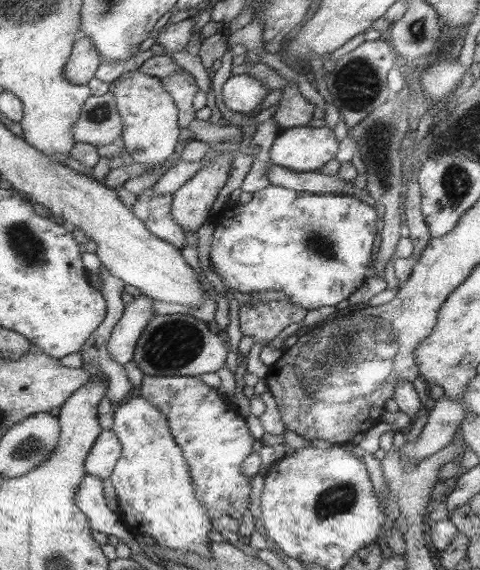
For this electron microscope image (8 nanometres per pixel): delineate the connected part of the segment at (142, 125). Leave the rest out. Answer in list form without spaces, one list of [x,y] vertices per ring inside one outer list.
[[[141,69],[121,74],[111,84],[110,90],[115,95],[123,119],[122,140],[128,160],[143,164],[145,168],[159,167],[174,156],[181,136],[179,109],[175,106],[174,98],[163,88],[160,78],[145,74]]]

